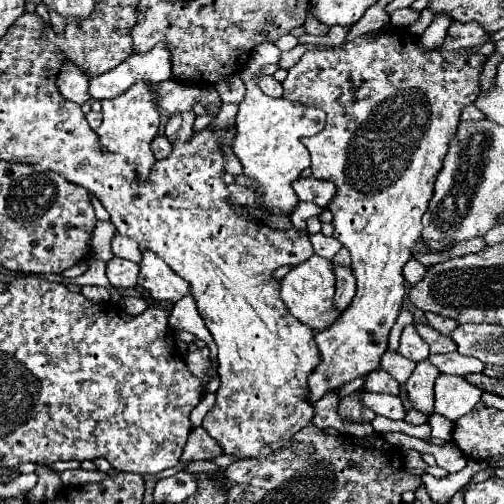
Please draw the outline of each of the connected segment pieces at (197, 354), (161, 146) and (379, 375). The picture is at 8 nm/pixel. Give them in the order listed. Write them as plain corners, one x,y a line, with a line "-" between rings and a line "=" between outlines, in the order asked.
205,346
205,348
199,348
199,350
195,350
195,352
189,352
187,358
185,358
185,362
187,362
187,368
189,368
195,376
199,376
201,380
205,380
203,384
207,384
209,376
205,374
205,370
207,370
207,366
209,366
209,348
=
157,136
155,140
153,140
153,144
151,144
151,150
153,150
153,154
155,154
155,158
157,160
161,160
161,158
167,158
169,154
171,154
171,142
167,140
167,136
=
373,370
367,374
365,386
367,392
379,392
379,394
393,394
399,396
399,382
395,382
395,378
391,378
387,372
383,370

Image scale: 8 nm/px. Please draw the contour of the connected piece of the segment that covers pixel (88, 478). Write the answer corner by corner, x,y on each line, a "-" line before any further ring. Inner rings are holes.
82,468
75,470
65,470
58,472
62,482
65,485
81,486
81,484
100,482
109,476
107,473
99,470
87,471

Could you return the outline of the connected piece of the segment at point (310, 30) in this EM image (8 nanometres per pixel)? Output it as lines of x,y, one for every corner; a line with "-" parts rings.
307,14
307,20
305,20
305,30
307,30
307,34
313,34
313,36
325,36
329,32
327,26
323,26
321,22
315,22
309,14

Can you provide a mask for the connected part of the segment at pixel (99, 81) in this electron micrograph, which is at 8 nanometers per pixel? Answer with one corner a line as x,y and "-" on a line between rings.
157,44
145,54
133,54
113,70
91,78
89,92
95,100
115,98
125,94
137,80
163,82
171,78
171,52
167,46

